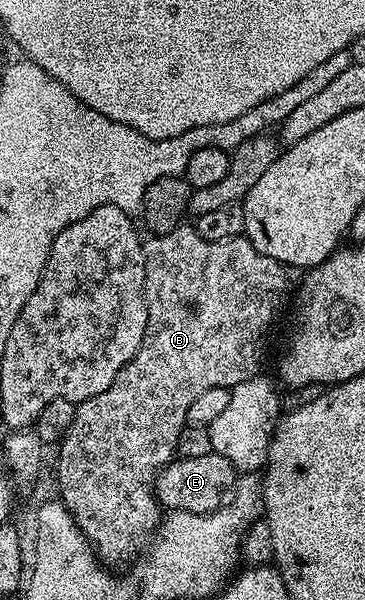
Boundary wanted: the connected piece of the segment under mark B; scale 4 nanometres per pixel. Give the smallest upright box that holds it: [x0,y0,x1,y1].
[57,224,288,568]

